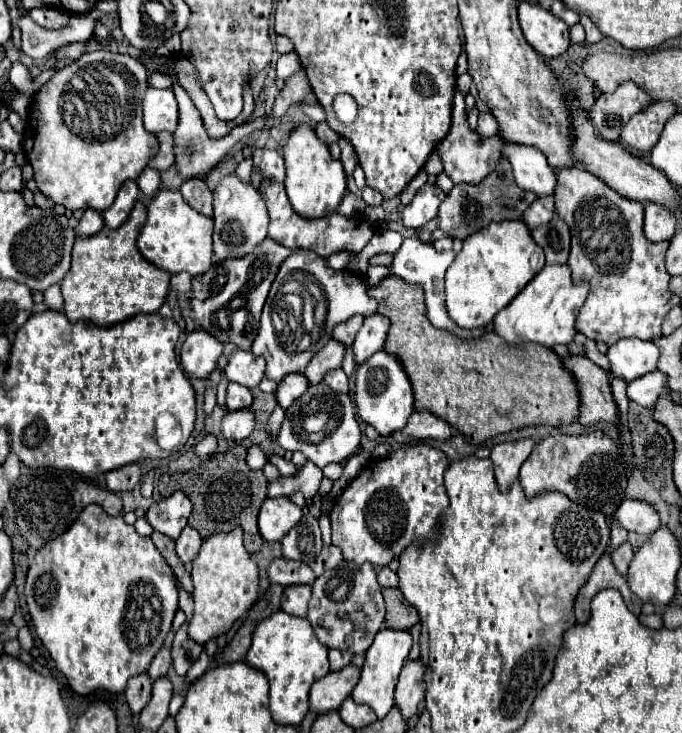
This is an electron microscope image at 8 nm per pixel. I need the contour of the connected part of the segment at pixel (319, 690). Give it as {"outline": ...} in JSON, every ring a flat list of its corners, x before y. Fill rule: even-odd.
{"outline":[[349,663,339,671,329,671,323,679,315,681,315,685,311,687,309,695,311,709,317,711,319,715,339,709,339,705,351,695,359,677,361,677,361,667,353,663]]}

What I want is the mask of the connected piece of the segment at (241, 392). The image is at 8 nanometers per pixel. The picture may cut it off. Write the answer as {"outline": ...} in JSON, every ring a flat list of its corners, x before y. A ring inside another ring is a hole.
{"outline":[[229,383,227,387,227,409,231,411,241,411,241,409,249,409,253,403,251,391,247,387]]}

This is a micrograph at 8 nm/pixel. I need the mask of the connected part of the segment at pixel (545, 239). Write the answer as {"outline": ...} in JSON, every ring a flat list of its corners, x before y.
{"outline":[[555,215,549,223,539,225,535,229,531,229,531,237,537,241,537,245,543,247,545,251,545,259,547,263,559,263,565,265,567,257,569,257,569,229,565,225,565,221]]}

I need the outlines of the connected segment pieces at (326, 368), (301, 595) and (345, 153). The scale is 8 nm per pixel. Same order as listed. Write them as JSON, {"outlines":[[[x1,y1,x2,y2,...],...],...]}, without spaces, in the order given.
{"outlines":[[[329,341,321,351,315,353,315,357,311,359,311,365,307,365,307,369,303,371,303,375,307,377,307,381,311,385,319,385,323,381,323,377,331,371,341,367,341,359,345,353,345,345,339,345,337,341]],[[291,585,283,591,281,609,295,617,307,617,307,603,311,599,311,587,307,585]],[[339,139,339,145,341,145,341,163,343,163,343,167,345,167,345,173,347,173,347,177,351,177,351,173,353,173,353,169,355,169,355,165,357,165,357,155,355,155,355,151,353,151,353,145,347,141,347,139]]]}

